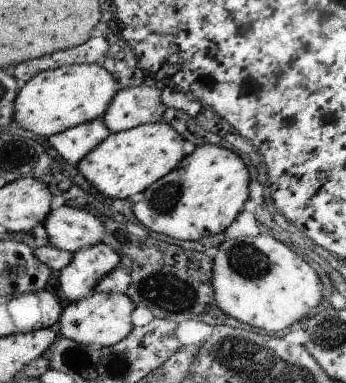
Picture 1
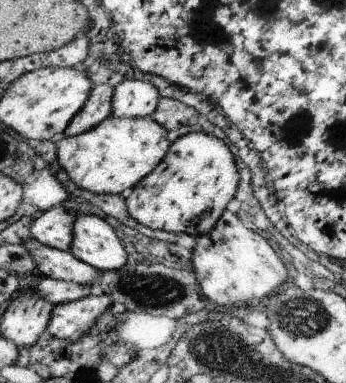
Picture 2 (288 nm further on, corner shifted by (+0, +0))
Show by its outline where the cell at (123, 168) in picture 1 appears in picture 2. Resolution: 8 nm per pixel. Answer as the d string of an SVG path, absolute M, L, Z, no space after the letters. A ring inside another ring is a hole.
M111 114L107 120L85 134L67 138L59 134L51 142L57 148L59 168L65 170L75 186L95 194L121 194L125 188L131 190L137 186L161 164L171 146L165 134L165 126L153 118L115 118Z

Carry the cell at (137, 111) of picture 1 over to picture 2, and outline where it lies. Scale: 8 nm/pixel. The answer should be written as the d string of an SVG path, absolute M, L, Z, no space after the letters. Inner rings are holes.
M125 80L113 88L111 114L115 118L149 118L159 104L159 90L143 80Z

